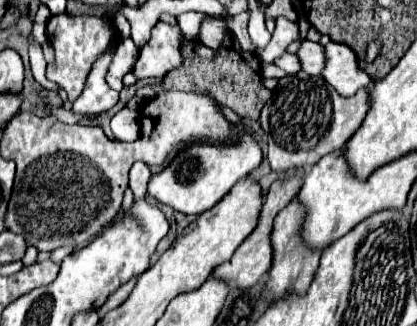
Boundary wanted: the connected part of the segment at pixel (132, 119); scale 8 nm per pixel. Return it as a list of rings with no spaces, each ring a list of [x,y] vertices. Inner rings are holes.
[[[121,109],[117,115],[111,119],[111,131],[115,139],[119,141],[137,141],[141,135],[141,125],[139,125],[139,113],[131,109]]]

